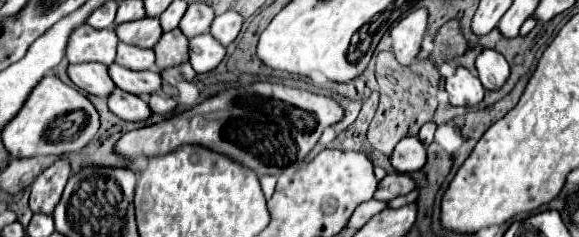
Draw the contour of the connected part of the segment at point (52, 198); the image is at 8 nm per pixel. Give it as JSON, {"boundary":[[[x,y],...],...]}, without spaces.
{"boundary":[[[59,158],[49,168],[45,168],[31,184],[31,198],[29,198],[31,210],[41,214],[51,214],[57,202],[61,200],[69,176],[71,176],[71,166],[67,158]]]}

